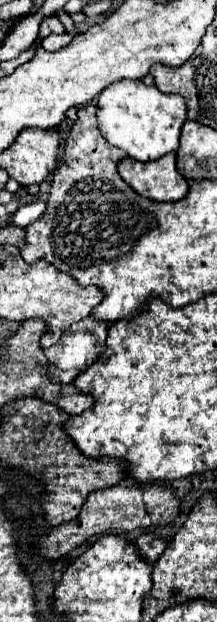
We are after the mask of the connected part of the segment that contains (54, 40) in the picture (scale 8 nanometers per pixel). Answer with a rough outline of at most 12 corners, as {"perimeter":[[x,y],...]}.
{"perimeter":[[69,32],[49,34],[47,50],[59,50],[73,40]]}

